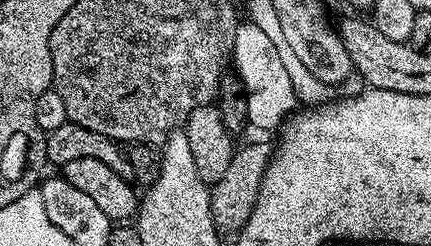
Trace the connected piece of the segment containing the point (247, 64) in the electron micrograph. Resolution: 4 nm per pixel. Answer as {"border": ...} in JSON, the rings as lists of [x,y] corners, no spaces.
{"border":[[[242,20],[235,28],[232,53],[232,64],[235,64],[244,88],[242,99],[247,123],[262,130],[279,127],[298,101],[275,45],[264,30],[249,20]]]}

